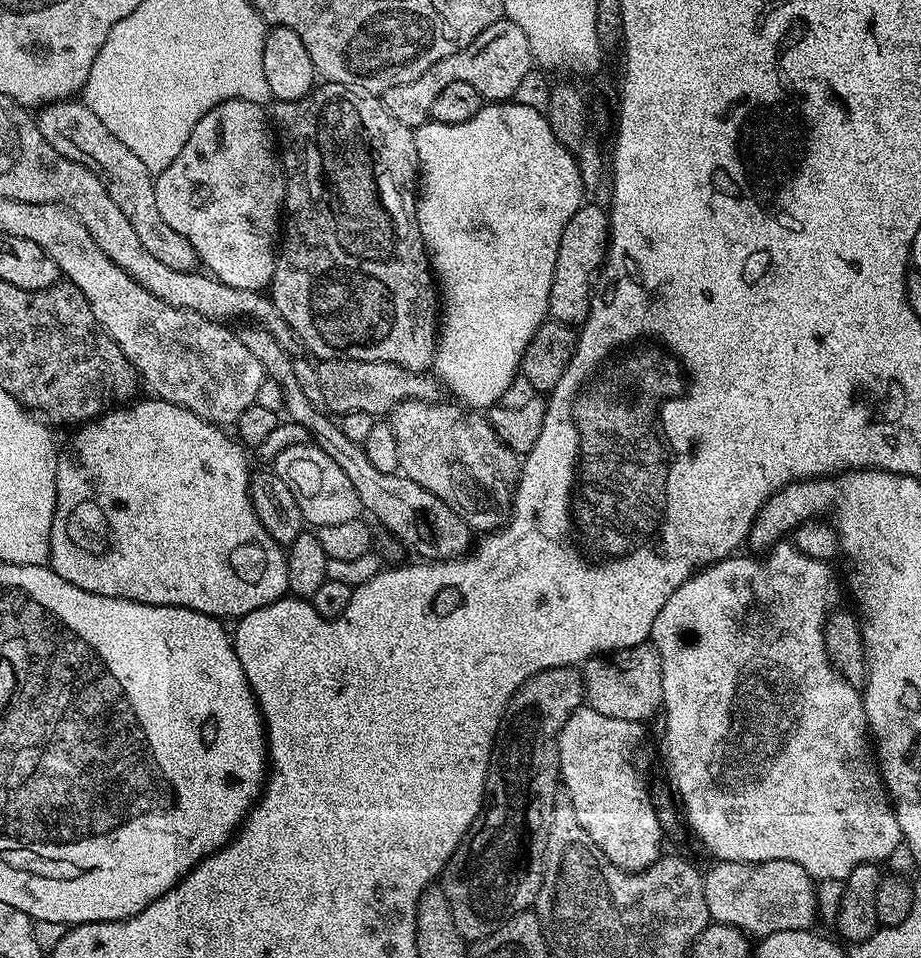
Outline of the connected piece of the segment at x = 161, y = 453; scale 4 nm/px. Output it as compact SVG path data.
M151 398L152 400L140 400L129 403L127 406L117 406L96 419L87 421L75 429L76 432L72 436L72 441L68 445L63 445L62 451L59 453L56 462L56 509L54 510L54 522L50 526L50 566L56 571L60 577L66 582L70 582L74 586L78 586L87 592L93 592L99 596L113 596L119 600L137 600L139 604L166 604L170 608L189 608L195 612L201 612L207 616L217 618L225 618L224 616L233 616L239 618L250 614L254 610L258 610L262 606L266 606L270 602L280 599L281 596L288 592L288 558L285 549L281 544L276 542L274 538L266 532L262 526L262 522L258 520L254 506L251 502L251 494L249 492L250 471L248 472L248 460L244 457L246 453L245 445L237 442L231 435L227 436L225 429L219 424L212 424L209 420L203 420L198 414L194 414L189 408L183 408L177 404L171 404L159 398Z

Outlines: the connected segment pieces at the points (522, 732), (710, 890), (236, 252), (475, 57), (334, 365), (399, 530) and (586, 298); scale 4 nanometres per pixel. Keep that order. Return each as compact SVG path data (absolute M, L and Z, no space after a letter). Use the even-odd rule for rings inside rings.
M572 666L562 669L542 670L538 674L531 676L526 682L522 682L522 686L518 686L518 690L508 700L508 709L500 720L500 729L496 732L496 744L492 747L492 757L488 763L488 777L484 783L484 807L481 808L476 821L470 826L470 830L462 838L458 850L454 850L454 854L448 860L448 864L444 867L442 873L442 887L446 898L450 902L450 914L454 914L454 926L458 926L458 934L462 934L465 941L479 942L514 914L531 909L533 907L532 903L536 900L536 895L542 892L544 888L546 857L548 855L548 831L552 825L552 805L558 795L558 785L561 783L560 751L556 742L560 738L559 729L563 726L564 721L570 718L572 712L581 707L584 700L584 681L577 678L577 676L577 669Z
M798 862L713 863L709 872L703 873L704 893L708 915L717 924L729 924L748 933L749 937L769 936L778 930L812 928L818 912L818 888L812 876L798 866Z
M227 100L211 108L198 126L194 126L186 146L182 146L182 154L178 154L178 158L174 158L174 162L154 180L158 214L162 214L166 226L185 236L196 251L199 263L204 263L203 267L216 279L226 286L251 292L271 285L278 237L282 232L284 174L273 137L272 140L268 137L270 120L264 117L264 111L261 105L245 100Z
M502 18L486 26L486 30L482 30L482 34L478 34L478 38L474 38L474 42L470 42L467 48L434 62L434 66L430 66L426 74L414 78L414 82L386 90L382 94L382 103L391 116L402 122L402 126L415 130L429 123L434 98L438 98L438 94L442 94L450 82L470 82L470 86L474 86L474 90L478 90L485 101L508 102L515 97L522 78L526 78L526 74L533 71L533 68L530 42L526 34L522 34L522 26Z
M322 360L316 364L318 386L322 386L323 407L332 414L365 412L373 418L391 413L403 400L441 399L442 385L435 375L428 372L412 372L401 364L390 362L366 362L365 360Z
M248 322L245 323L243 327L244 329L239 329L238 332L242 346L246 346L246 350L250 350L250 354L254 354L254 358L258 358L258 362L262 362L267 379L278 382L278 386L282 386L284 412L286 413L287 419L291 421L291 423L306 429L311 443L320 448L322 454L328 455L330 459L342 469L342 474L346 474L346 478L350 478L350 486L354 486L354 490L358 490L360 506L365 513L369 512L386 531L393 532L410 551L417 552L417 554L420 555L417 557L423 558L425 561L459 558L473 547L473 529L469 528L467 522L465 522L458 513L454 510L450 510L450 506L446 506L446 502L442 502L442 498L430 494L430 490L418 486L418 482L414 482L410 477L400 472L382 474L382 470L374 470L374 466L371 465L370 460L366 458L364 445L358 442L350 442L350 438L346 438L346 434L342 434L339 423L337 423L323 407L312 404L310 398L306 398L306 394L302 394L302 386L298 386L298 378L294 378L293 357L290 355L289 349L283 348L260 324Z
M581 203L579 210L566 222L562 242L558 246L558 262L554 266L554 282L550 286L548 316L561 324L579 326L592 305L594 281L608 254L608 213L596 204Z

